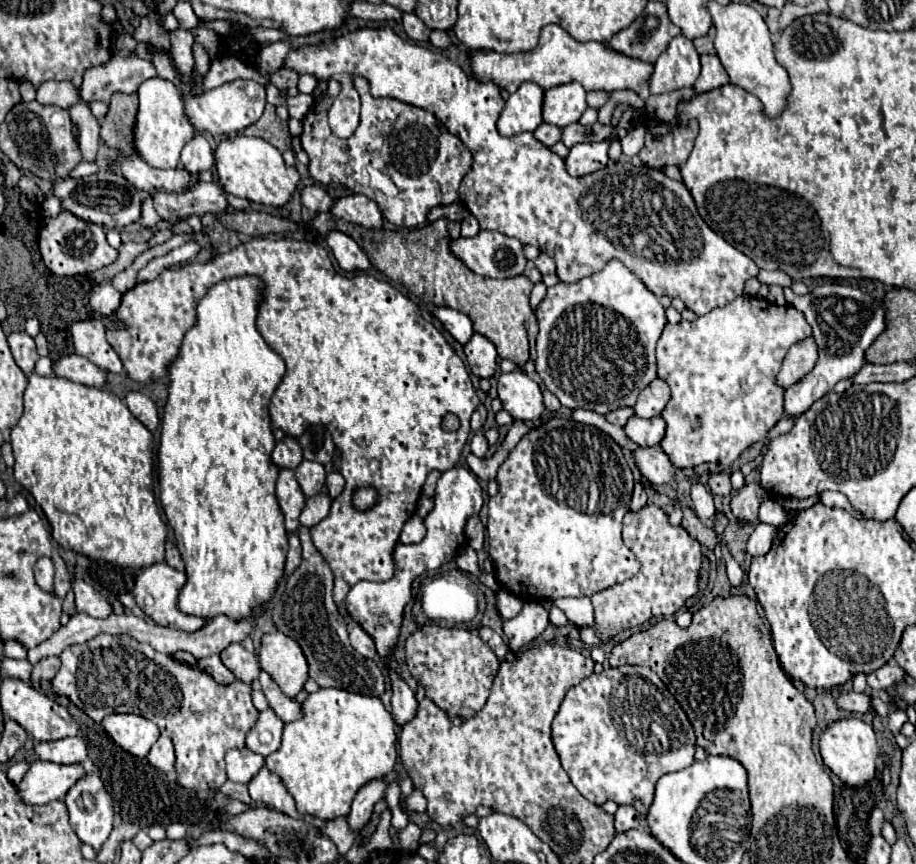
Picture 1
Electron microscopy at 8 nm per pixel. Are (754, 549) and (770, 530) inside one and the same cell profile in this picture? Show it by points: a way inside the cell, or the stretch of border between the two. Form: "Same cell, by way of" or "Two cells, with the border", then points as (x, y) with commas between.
Same cell, by way of (753, 546)

